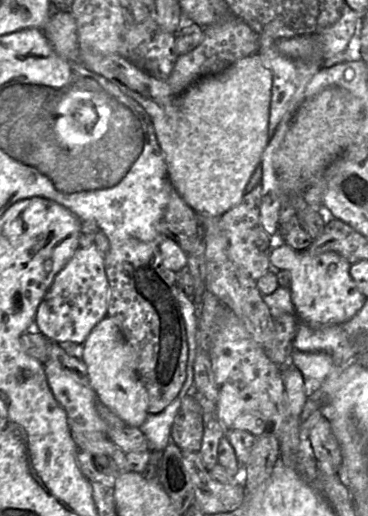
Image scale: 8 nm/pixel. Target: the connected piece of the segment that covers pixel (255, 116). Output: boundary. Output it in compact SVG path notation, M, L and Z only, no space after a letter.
M79 47L79 55L80 61L89 70L114 83L148 113L165 159L170 183L196 214L221 216L240 202L269 143L272 73L257 53L239 59L219 74L198 80L180 94L174 93L166 81L150 76L120 54L105 55Z

